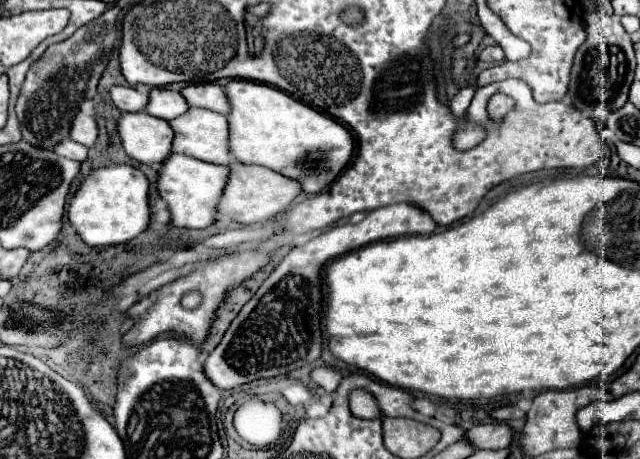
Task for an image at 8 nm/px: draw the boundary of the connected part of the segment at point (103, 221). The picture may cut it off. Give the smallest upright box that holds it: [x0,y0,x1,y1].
[68,164,148,246]

